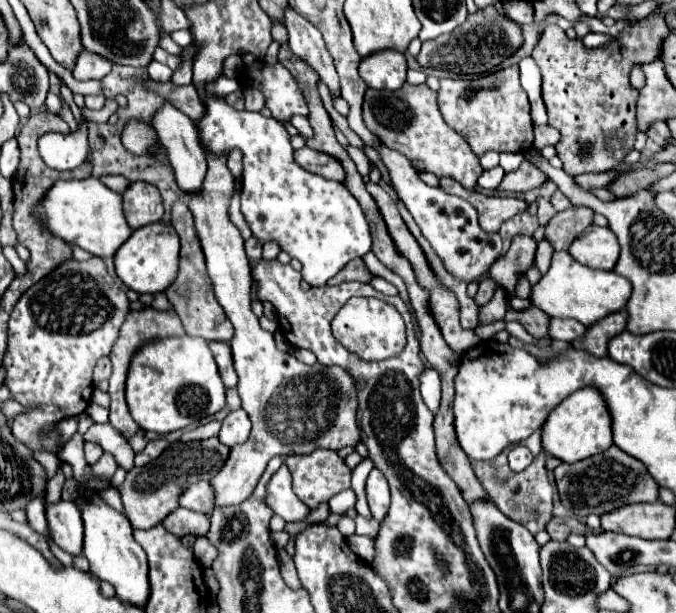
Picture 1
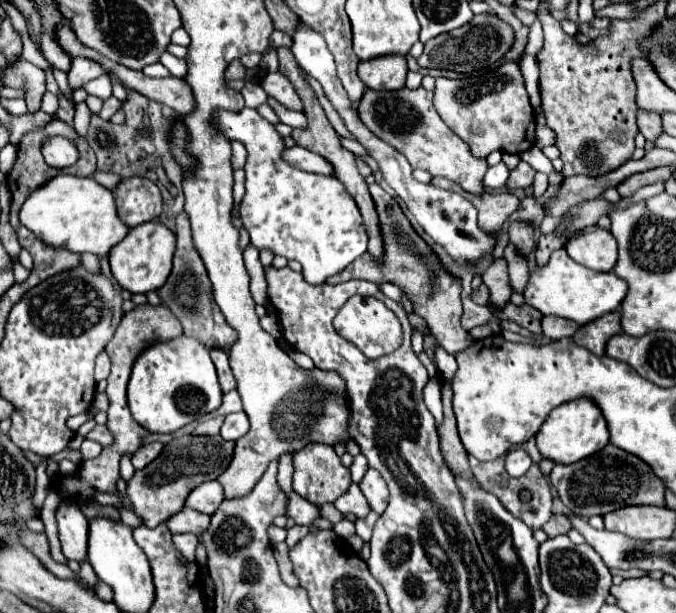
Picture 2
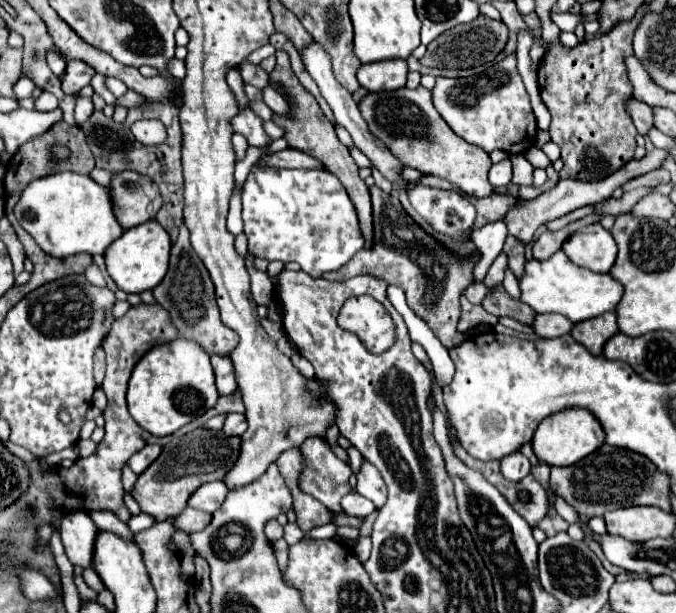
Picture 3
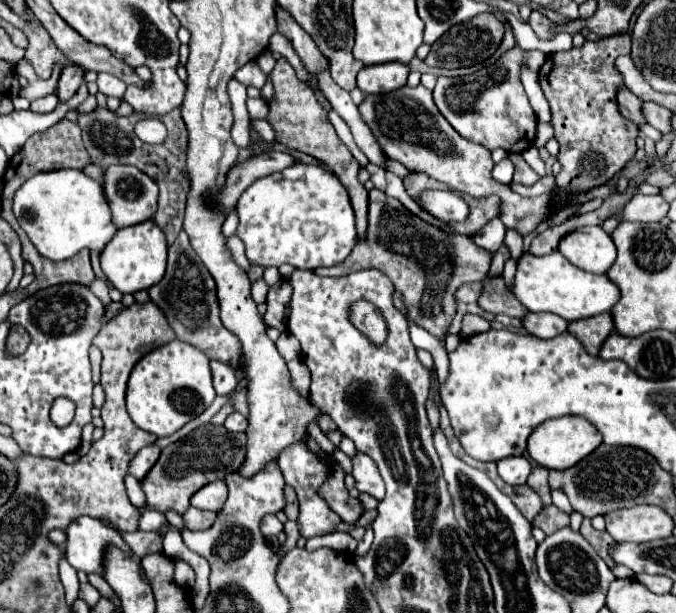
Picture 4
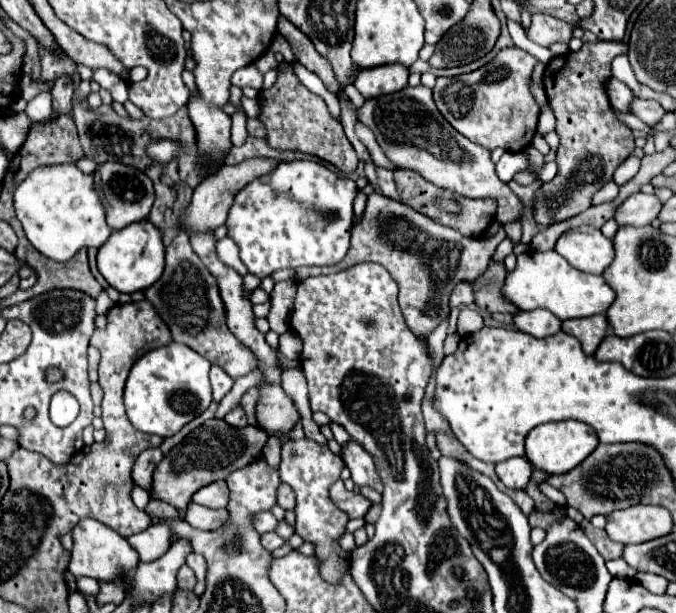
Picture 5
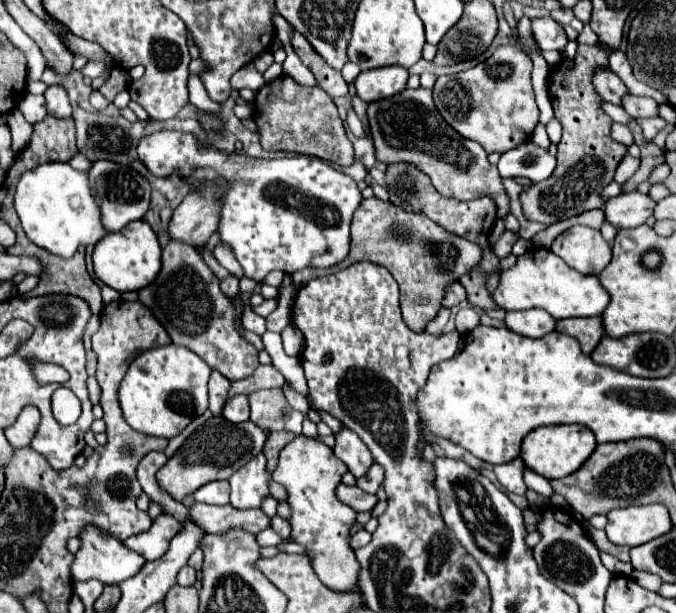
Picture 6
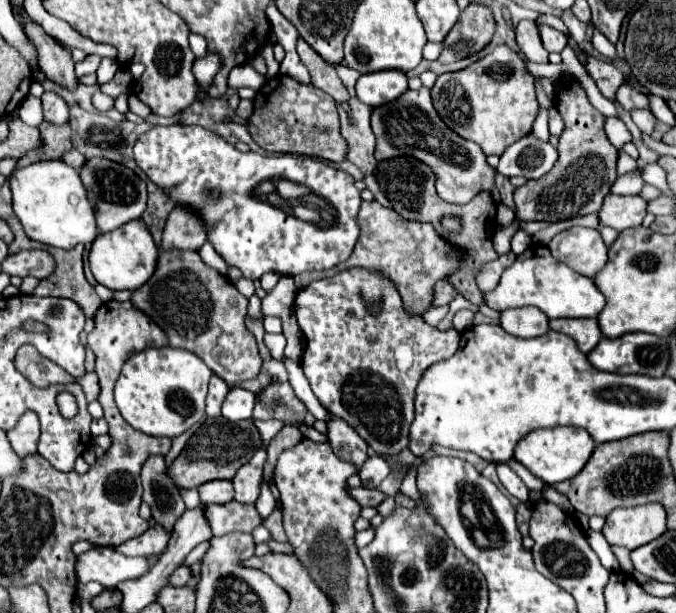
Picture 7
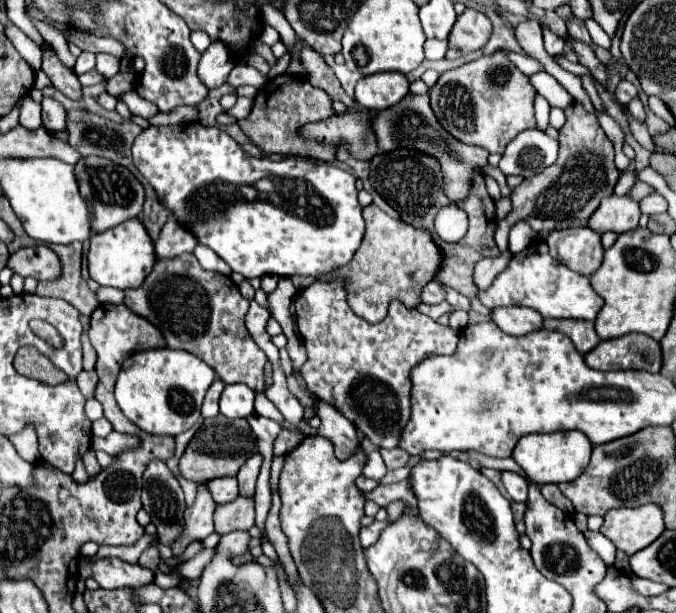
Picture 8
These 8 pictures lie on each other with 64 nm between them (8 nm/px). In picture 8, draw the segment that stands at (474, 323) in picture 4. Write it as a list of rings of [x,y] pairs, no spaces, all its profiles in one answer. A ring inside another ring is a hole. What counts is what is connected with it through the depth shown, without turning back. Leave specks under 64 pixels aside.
[[[454,310],[454,312],[450,314],[450,326],[452,326],[454,330],[462,330],[466,324],[468,324],[468,314],[466,314],[464,310]]]

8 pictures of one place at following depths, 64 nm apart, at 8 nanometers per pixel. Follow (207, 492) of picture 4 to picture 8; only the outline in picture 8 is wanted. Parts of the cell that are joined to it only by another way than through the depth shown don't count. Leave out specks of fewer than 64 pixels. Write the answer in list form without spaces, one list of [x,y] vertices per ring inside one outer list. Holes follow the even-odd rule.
[[[234,476],[210,480],[208,488],[210,488],[210,492],[218,504],[228,504],[228,502],[236,500],[236,496],[238,496],[238,484],[236,484]]]

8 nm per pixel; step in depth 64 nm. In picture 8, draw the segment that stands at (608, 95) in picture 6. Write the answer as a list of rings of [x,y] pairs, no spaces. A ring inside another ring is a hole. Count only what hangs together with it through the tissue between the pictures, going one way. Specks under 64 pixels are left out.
[[[566,36],[564,40],[572,46],[572,50],[576,52],[576,56],[578,56],[580,64],[584,64],[586,68],[590,68],[590,70],[592,70],[594,80],[598,80],[600,84],[606,84],[606,72],[604,72],[604,66],[602,66],[602,62],[596,58],[594,50],[592,50],[586,42],[576,40],[576,38],[572,38],[572,36]]]

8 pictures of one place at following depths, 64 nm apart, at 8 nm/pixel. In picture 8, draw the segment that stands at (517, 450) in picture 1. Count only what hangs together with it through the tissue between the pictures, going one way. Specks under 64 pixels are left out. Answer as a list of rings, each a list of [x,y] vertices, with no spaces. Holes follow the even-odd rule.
[[[502,472],[502,482],[506,492],[514,502],[526,502],[528,498],[528,480],[516,472]]]

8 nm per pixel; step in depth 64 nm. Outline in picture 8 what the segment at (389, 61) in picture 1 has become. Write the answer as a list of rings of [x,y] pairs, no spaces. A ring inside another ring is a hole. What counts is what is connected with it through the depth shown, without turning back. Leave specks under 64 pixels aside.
[[[384,72],[362,78],[356,84],[356,102],[366,110],[382,112],[396,106],[410,90],[410,84],[400,72]]]

